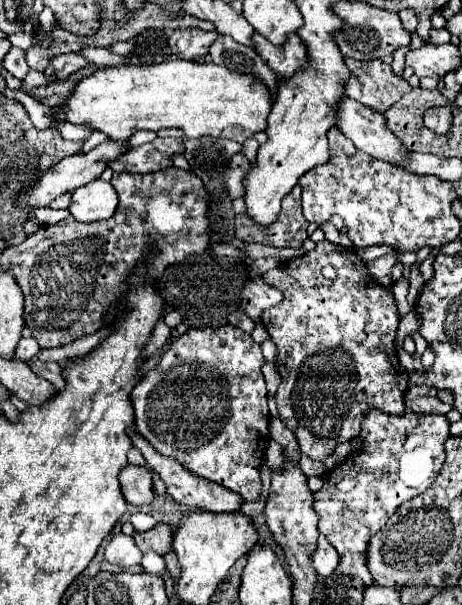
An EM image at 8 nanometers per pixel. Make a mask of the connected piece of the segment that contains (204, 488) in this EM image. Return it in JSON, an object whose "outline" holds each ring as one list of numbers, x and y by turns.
{"outline":[[131,430,131,438,133,438,133,446,141,450,147,466,153,468,155,472,159,472,161,480,163,480,165,486,167,486,169,496,171,496,175,502,187,506,189,510,207,510,207,512,215,512,215,514,221,514,221,512,239,512,239,510,241,510,243,498,239,498,239,494,227,490,227,488,223,488,223,486,219,486,219,484,215,484,215,482,207,482,205,478,199,478,199,476,191,474,189,470,185,470,185,468,183,468,179,462,175,462,173,458,161,456,159,452,153,450,151,444,147,444,147,440,145,440,143,436,139,436,135,430]]}

